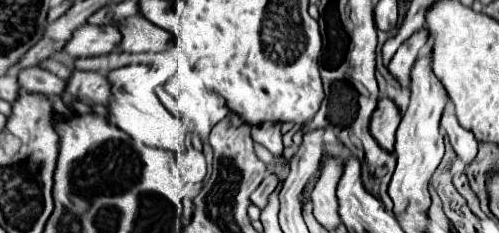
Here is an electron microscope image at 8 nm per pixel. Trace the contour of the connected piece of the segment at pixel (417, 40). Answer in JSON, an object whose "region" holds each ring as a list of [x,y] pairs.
{"region":[[[424,27],[424,29],[416,31],[416,33],[412,33],[412,37],[406,39],[406,41],[398,47],[398,51],[394,53],[394,57],[390,59],[388,69],[390,69],[390,73],[398,79],[398,83],[400,83],[402,87],[408,87],[408,85],[410,85],[410,69],[412,69],[416,57],[418,57],[418,51],[420,51],[426,43],[429,43],[429,41],[430,33],[428,33],[428,29]]]}

